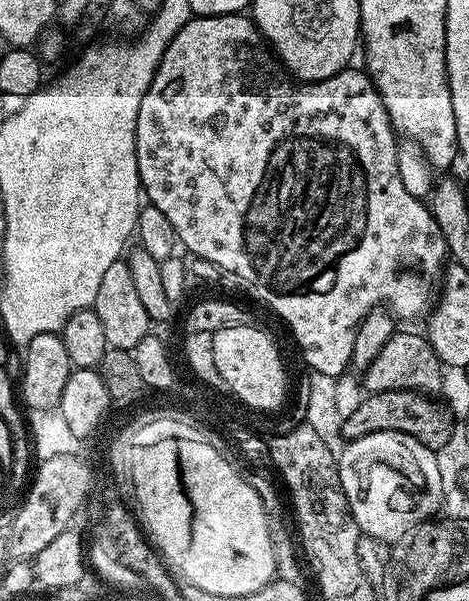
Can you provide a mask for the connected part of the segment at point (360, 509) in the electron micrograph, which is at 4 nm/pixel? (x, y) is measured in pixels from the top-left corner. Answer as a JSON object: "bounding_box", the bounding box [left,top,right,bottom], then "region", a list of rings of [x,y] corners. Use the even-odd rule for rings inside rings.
{"bounding_box":[337,432,443,544],"region":[[[373,432],[372,434],[361,436],[352,442],[347,442],[344,447],[344,450],[342,451],[340,449],[337,454],[339,475],[341,476],[341,488],[345,492],[345,496],[351,505],[353,520],[359,525],[360,530],[362,530],[367,537],[375,538],[377,541],[384,544],[395,542],[398,538],[402,538],[402,540],[406,539],[420,522],[430,519],[432,515],[436,513],[434,510],[438,508],[439,501],[443,498],[443,474],[439,471],[438,460],[435,459],[438,458],[436,451],[429,449],[425,444],[421,444],[413,436],[402,434],[401,432]]]}

